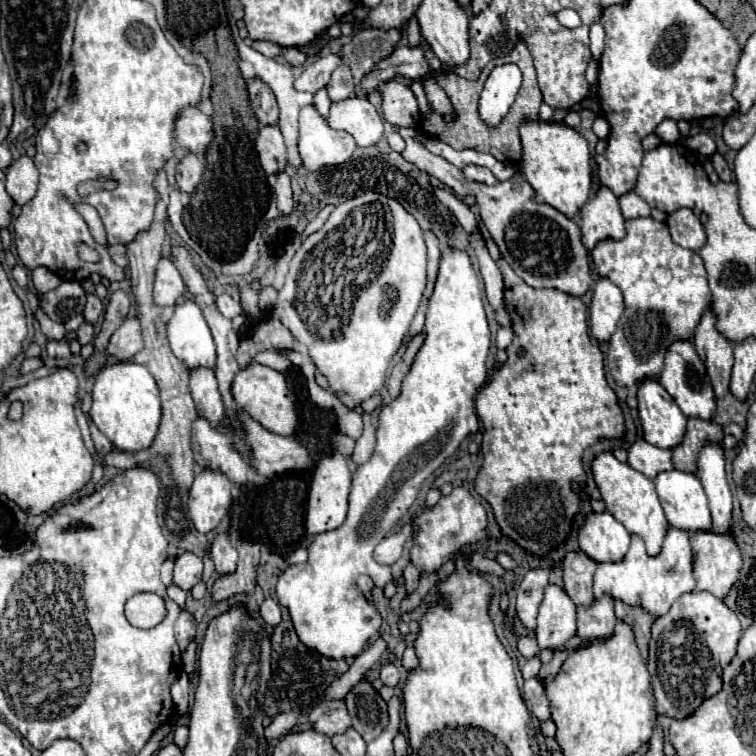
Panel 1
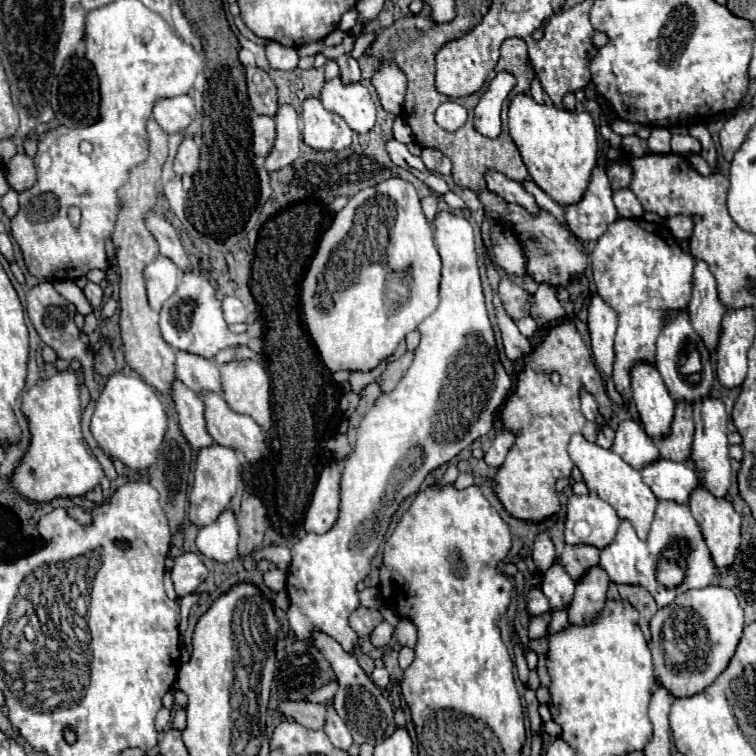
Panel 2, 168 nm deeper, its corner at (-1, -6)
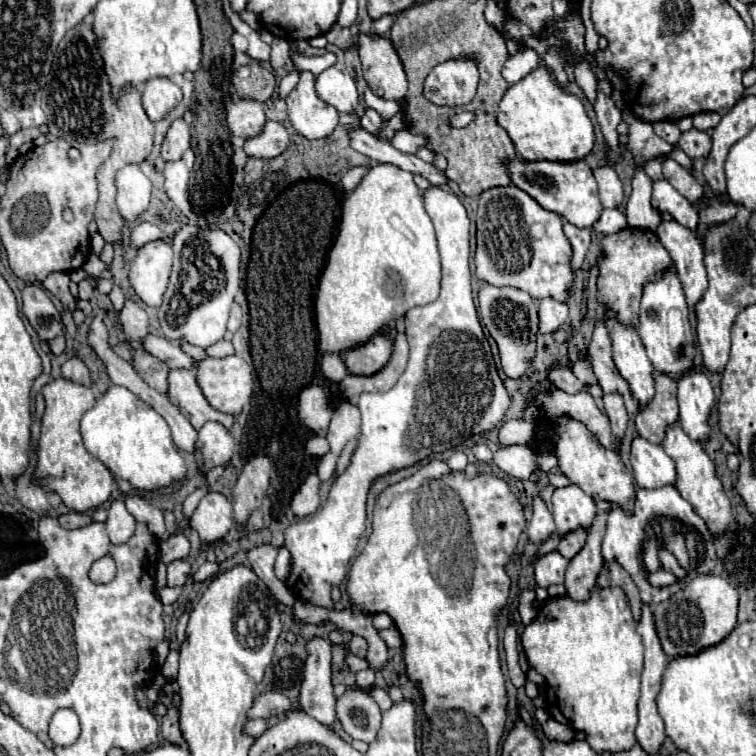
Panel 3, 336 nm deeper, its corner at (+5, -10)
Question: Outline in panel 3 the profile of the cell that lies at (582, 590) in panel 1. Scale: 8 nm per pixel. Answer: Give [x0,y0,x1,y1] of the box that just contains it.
[558,528,586,560]

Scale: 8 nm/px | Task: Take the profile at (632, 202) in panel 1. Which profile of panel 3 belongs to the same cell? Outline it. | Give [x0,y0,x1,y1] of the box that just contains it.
[594,164,624,208]

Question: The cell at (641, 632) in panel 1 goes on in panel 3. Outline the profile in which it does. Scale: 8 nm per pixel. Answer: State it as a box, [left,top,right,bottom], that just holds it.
[598,562,642,620]

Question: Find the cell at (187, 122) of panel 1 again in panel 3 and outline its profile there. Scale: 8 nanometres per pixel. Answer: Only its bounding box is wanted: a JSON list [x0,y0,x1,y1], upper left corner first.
[142,78,182,122]

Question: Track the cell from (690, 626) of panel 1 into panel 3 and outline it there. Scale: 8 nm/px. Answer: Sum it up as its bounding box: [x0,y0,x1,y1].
[654,574,738,658]

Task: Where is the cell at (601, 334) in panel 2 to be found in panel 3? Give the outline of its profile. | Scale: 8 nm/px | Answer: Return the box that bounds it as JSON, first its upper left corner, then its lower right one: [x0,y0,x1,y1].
[588,322,640,414]

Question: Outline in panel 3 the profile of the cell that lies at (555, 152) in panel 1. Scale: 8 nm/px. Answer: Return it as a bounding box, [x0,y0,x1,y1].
[498,66,594,160]

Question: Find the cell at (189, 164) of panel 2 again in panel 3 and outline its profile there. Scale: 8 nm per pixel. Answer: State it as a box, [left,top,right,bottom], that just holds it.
[162,118,190,162]

